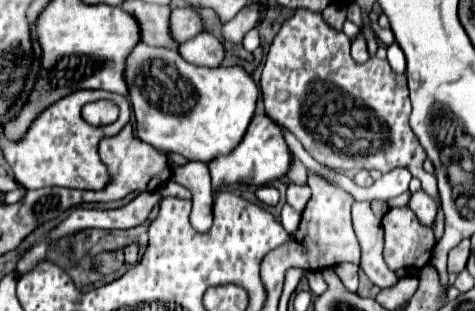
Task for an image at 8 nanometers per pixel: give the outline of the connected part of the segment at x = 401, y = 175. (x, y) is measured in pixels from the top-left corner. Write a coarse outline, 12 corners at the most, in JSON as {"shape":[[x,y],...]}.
{"shape":[[398,167],[356,187],[352,179],[336,174],[336,185],[355,200],[388,201],[406,193],[410,171]]}

